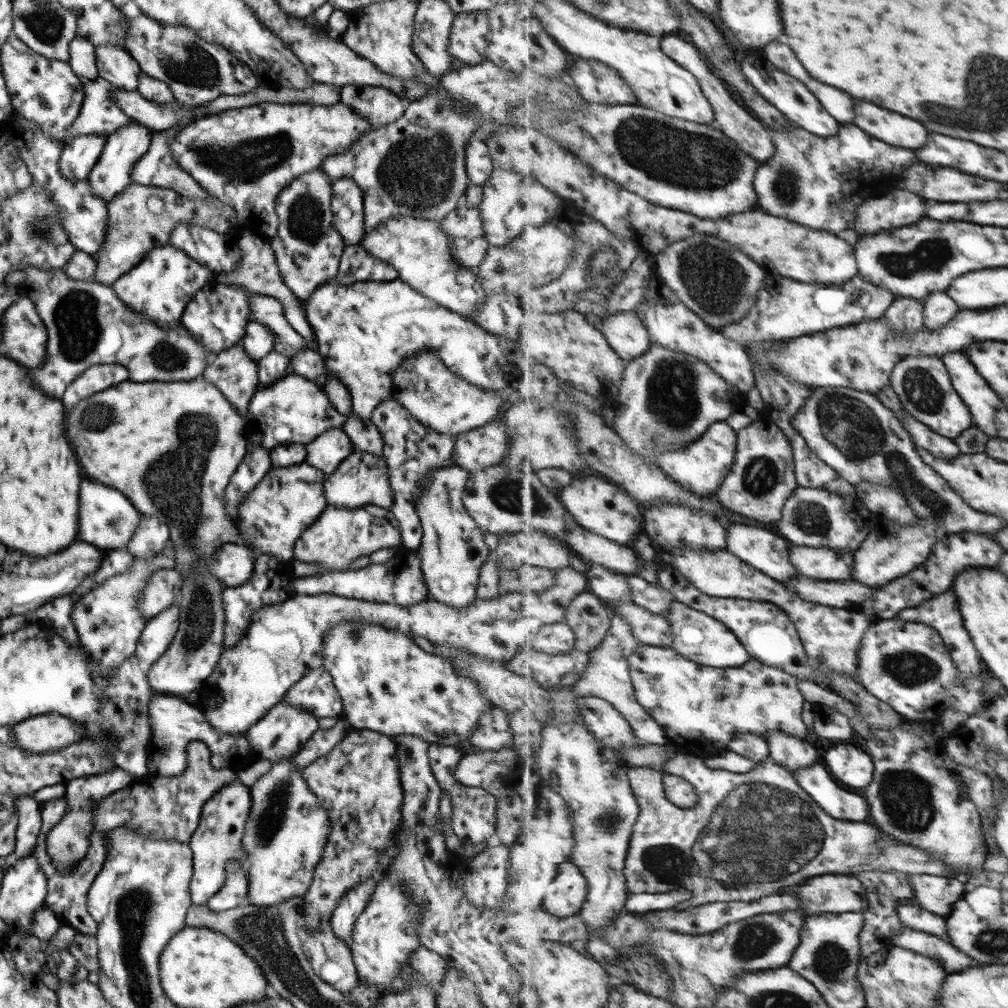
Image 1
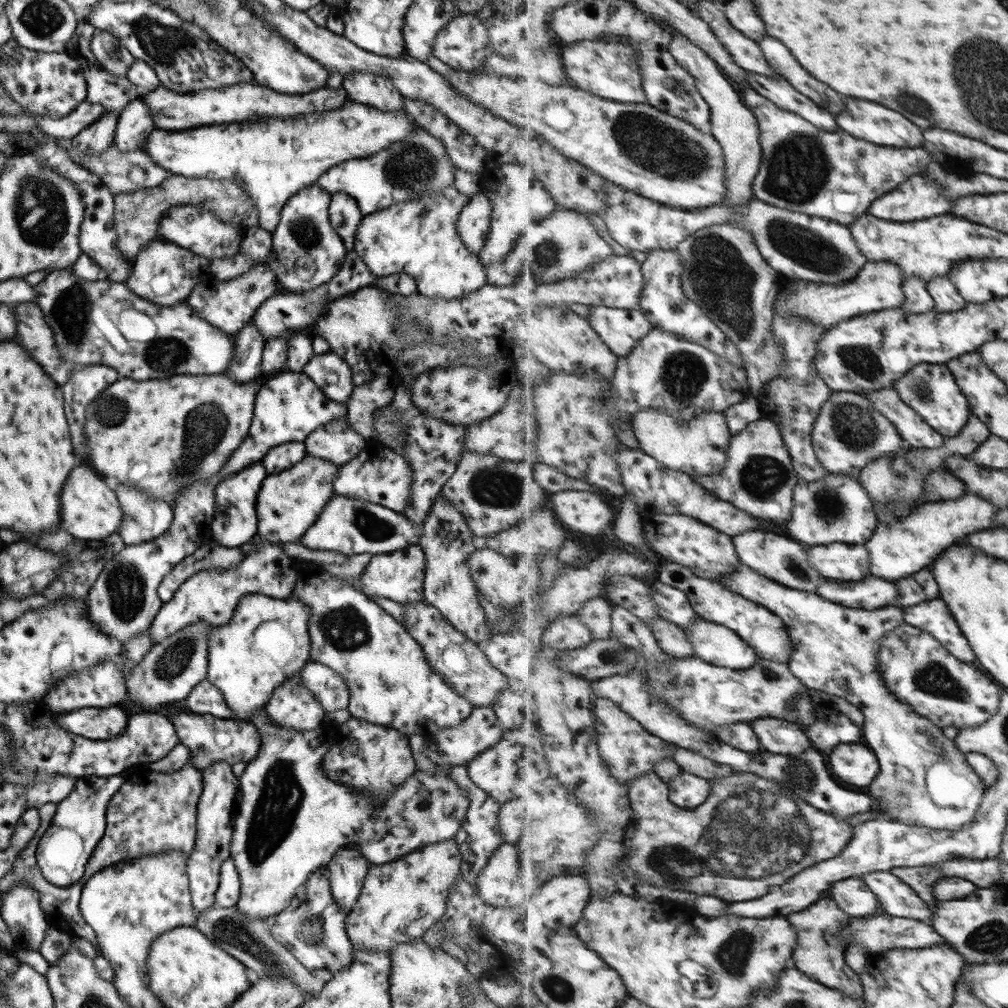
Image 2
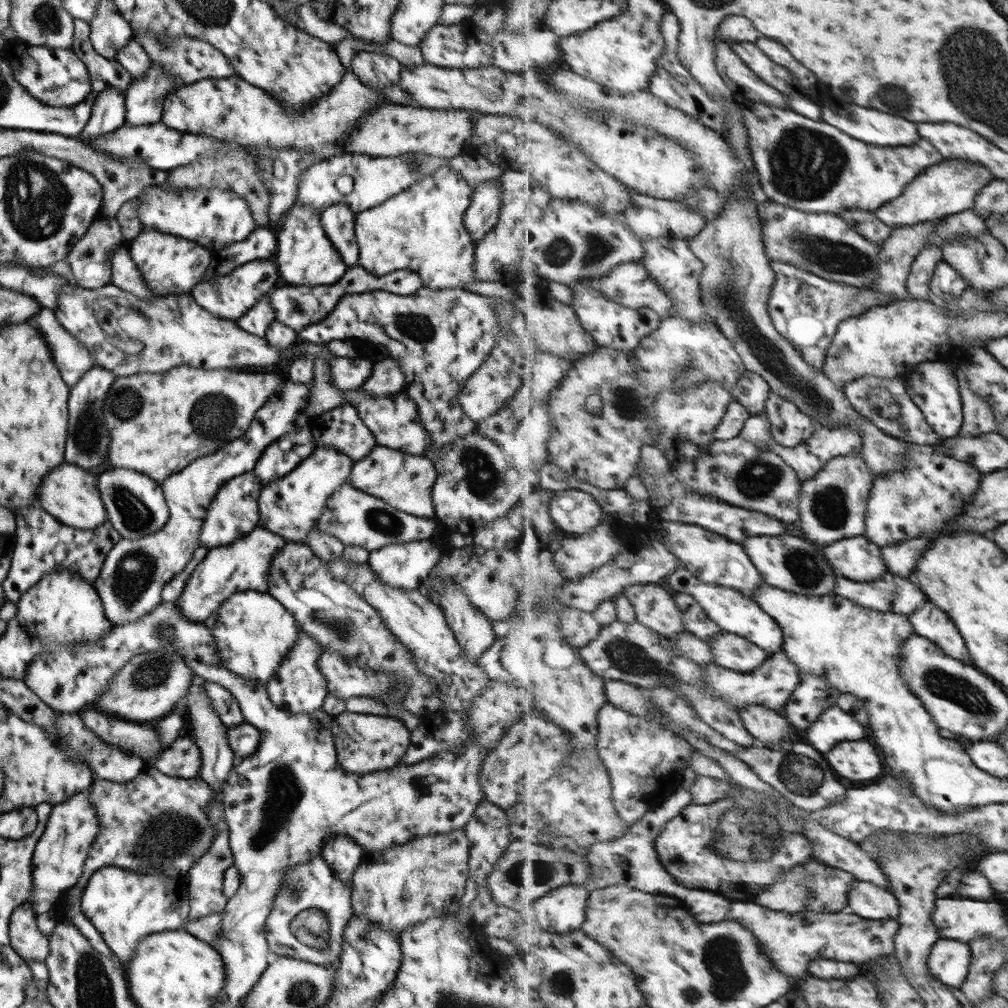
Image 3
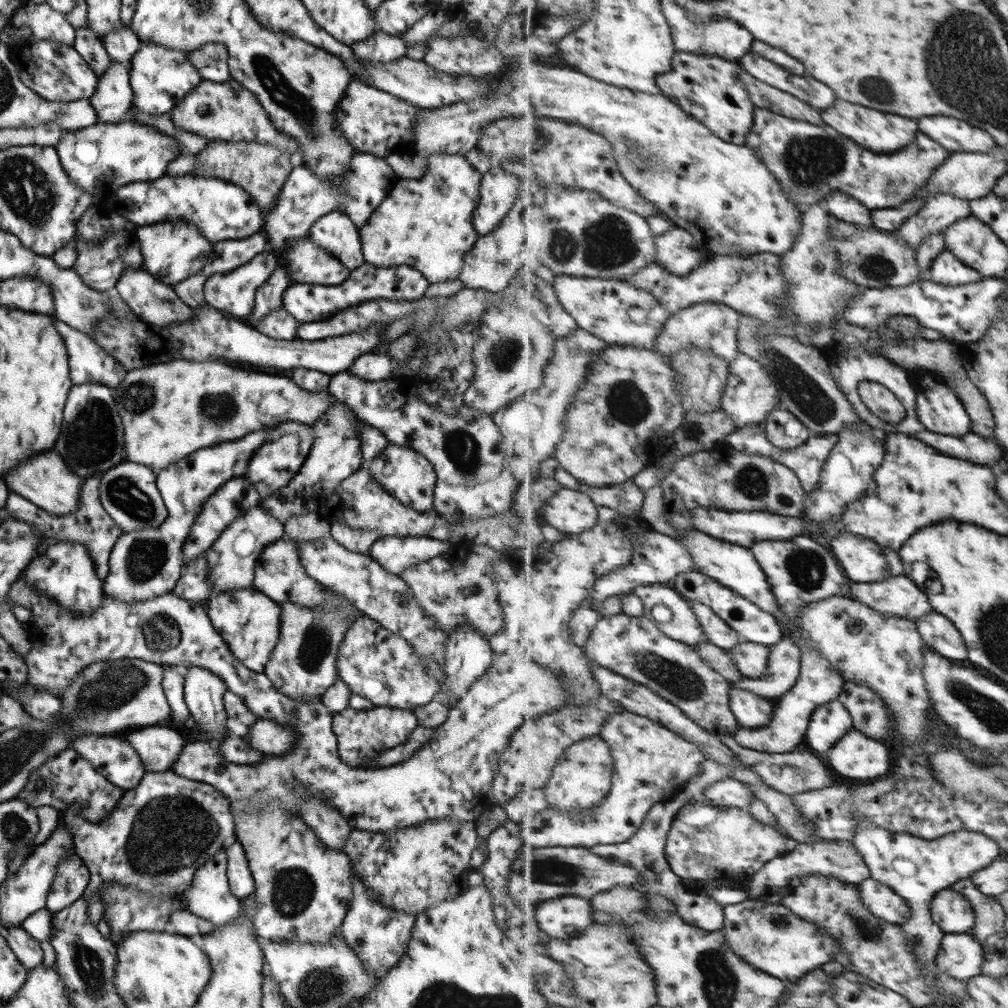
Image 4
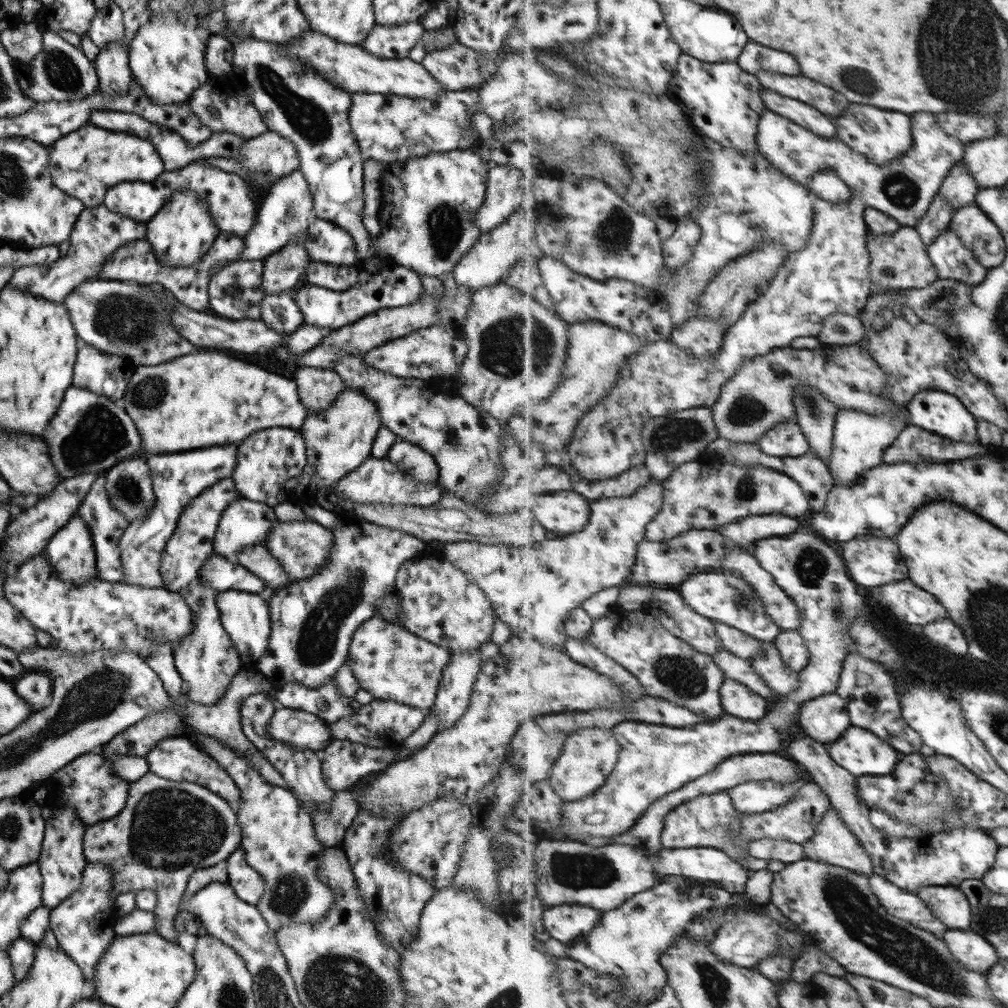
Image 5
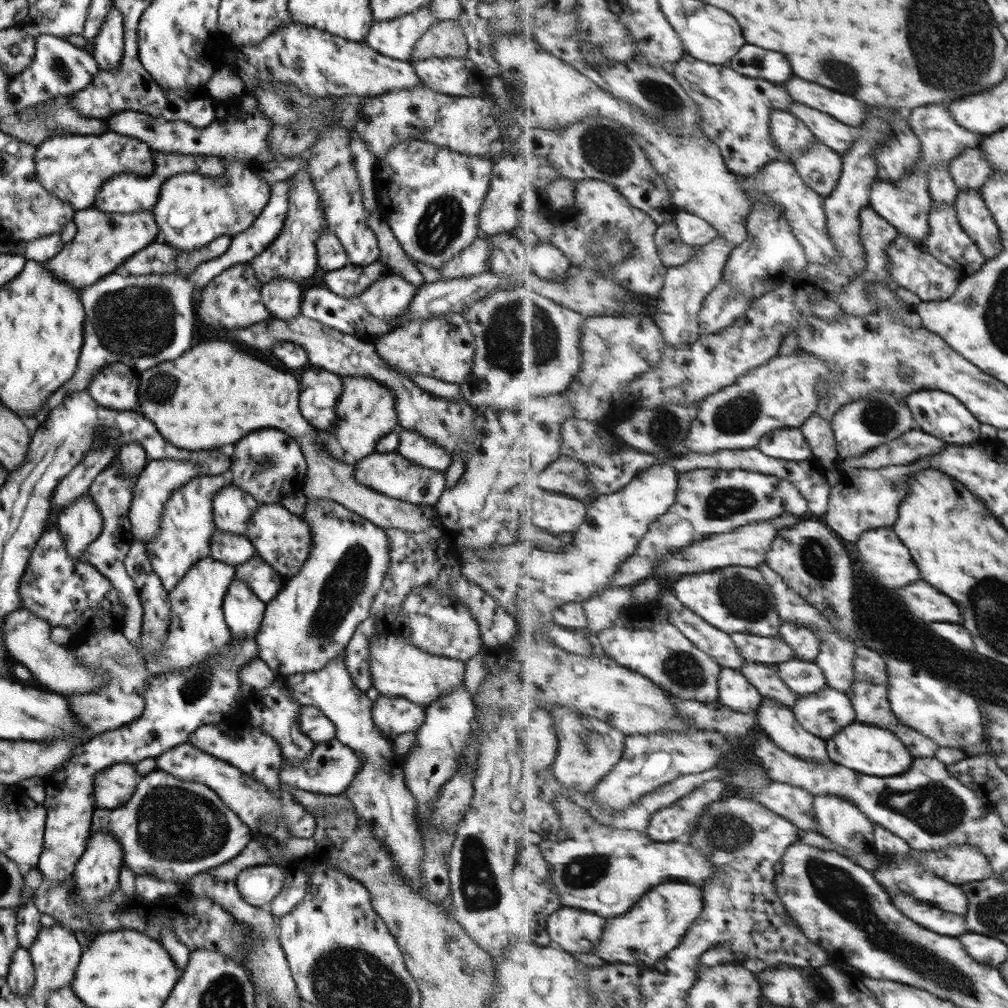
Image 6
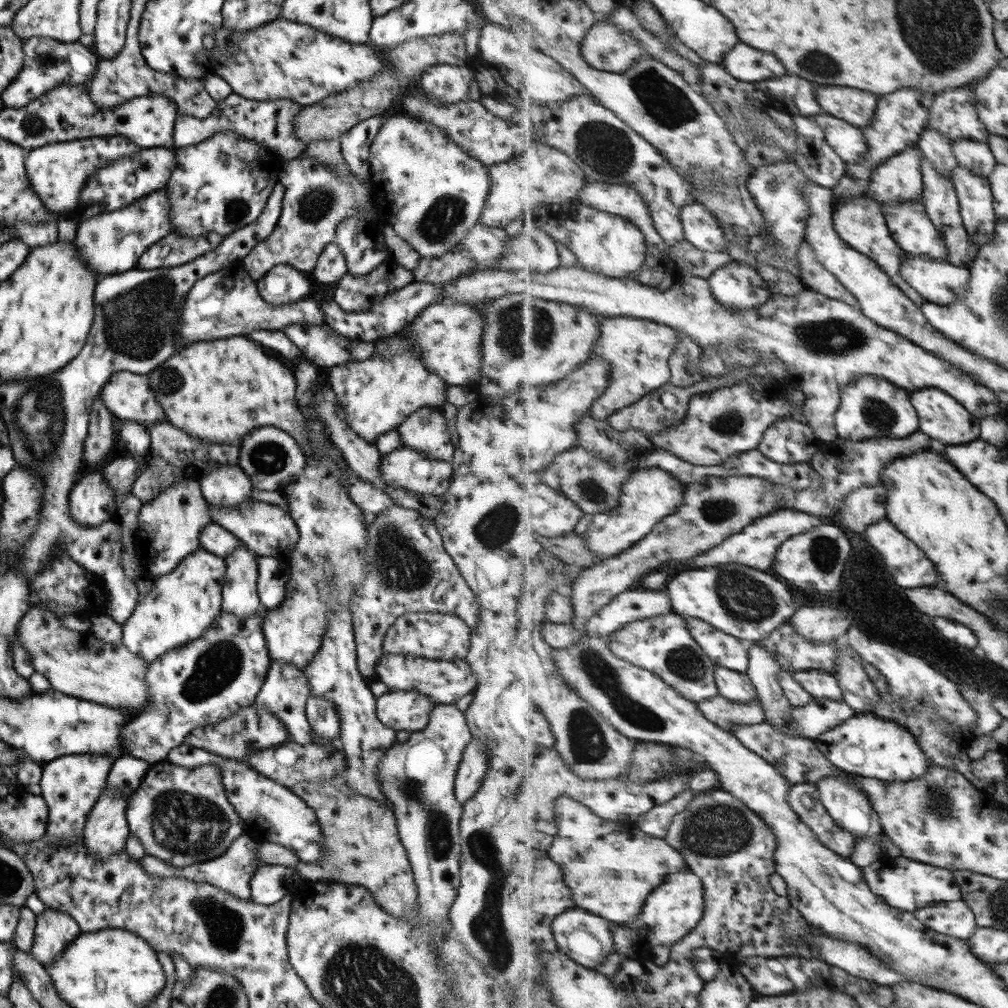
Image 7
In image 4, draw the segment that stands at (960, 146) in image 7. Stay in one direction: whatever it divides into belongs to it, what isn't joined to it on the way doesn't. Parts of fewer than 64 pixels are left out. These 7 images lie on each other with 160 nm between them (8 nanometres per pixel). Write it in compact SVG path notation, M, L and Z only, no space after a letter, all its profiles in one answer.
M941 193L929 199L919 214L905 221L896 234L918 250L928 236L944 233L951 225L971 215L971 202L957 198L955 194Z

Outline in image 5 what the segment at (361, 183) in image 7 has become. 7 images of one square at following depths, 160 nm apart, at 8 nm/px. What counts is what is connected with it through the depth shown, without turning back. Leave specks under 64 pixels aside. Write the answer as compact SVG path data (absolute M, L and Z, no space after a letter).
M294 240L261 262L263 262L262 293L267 295L291 290L291 286L297 284L299 278L303 280L309 258L302 240Z

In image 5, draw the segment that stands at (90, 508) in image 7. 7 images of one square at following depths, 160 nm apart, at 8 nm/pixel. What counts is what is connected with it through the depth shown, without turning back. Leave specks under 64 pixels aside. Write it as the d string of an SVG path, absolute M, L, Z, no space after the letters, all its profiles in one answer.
M75 515L55 531L40 554L63 582L83 584L96 576L90 530Z

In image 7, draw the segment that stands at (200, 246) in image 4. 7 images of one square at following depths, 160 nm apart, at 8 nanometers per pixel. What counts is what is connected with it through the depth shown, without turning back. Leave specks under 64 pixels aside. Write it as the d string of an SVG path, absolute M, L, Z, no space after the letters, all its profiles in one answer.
M220 131L194 146L174 150L175 167L166 182L167 201L171 210L168 213L173 233L185 236L201 236L205 232L216 232L222 237L231 234L253 222L265 207L273 185L278 182L278 174L285 165L276 153L241 138L235 133Z

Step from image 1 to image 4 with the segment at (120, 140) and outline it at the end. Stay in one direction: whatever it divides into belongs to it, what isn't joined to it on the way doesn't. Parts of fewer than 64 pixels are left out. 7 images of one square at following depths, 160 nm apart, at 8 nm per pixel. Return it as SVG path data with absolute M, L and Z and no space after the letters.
M140 42L128 66L129 86L132 90L132 108L143 114L165 114L202 78L186 58L187 50L173 50L155 42Z

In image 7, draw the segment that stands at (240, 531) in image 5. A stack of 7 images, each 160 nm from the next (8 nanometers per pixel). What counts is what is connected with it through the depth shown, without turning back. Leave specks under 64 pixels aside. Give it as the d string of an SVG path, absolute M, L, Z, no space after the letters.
M217 465L216 469L196 478L202 497L212 506L237 506L251 499L251 483L248 476L237 466Z

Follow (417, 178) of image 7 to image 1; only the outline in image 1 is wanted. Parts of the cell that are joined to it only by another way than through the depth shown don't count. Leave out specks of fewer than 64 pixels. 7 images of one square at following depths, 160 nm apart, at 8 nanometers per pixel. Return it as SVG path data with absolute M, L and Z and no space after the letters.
M396 215L387 218L371 232L365 232L359 244L365 252L391 266L397 272L398 280L435 301L439 306L467 318L480 309L480 304L486 299L485 290L479 285L476 270L459 267L452 260L446 234L443 234L440 227L440 220L441 218L431 220Z

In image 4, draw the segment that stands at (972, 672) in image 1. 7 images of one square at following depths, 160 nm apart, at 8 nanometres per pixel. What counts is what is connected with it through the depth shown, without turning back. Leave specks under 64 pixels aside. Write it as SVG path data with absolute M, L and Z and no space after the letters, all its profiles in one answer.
M929 612L917 622L923 641L939 654L953 660L967 660L969 650L955 624L939 612Z

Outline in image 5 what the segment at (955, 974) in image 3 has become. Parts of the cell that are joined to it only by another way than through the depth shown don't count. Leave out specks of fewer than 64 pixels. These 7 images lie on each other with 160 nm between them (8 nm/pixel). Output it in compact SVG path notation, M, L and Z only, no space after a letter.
M949 929L943 934L943 939L960 964L969 970L988 972L1000 961L994 943L978 932Z

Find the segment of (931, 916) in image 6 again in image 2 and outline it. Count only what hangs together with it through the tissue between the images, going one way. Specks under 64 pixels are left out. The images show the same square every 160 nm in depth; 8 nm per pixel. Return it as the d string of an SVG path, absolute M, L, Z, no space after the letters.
M861 877L846 878L831 884L828 892L834 895L835 902L852 917L869 917L877 913L882 903L879 896L867 886L866 880Z

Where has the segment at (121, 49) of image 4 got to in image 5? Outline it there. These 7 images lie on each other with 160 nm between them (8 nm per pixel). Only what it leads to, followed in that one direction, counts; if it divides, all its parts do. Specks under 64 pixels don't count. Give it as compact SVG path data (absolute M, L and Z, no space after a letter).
M111 1L93 15L86 35L100 49L108 42L120 42L120 40L127 45L130 40L125 40L122 28L121 9Z

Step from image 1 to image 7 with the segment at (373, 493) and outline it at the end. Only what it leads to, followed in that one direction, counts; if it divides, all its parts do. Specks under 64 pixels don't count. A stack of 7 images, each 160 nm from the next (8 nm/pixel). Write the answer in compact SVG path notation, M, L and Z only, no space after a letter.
M423 406L398 424L401 446L417 450L429 458L450 461L454 445L449 439L443 412Z

